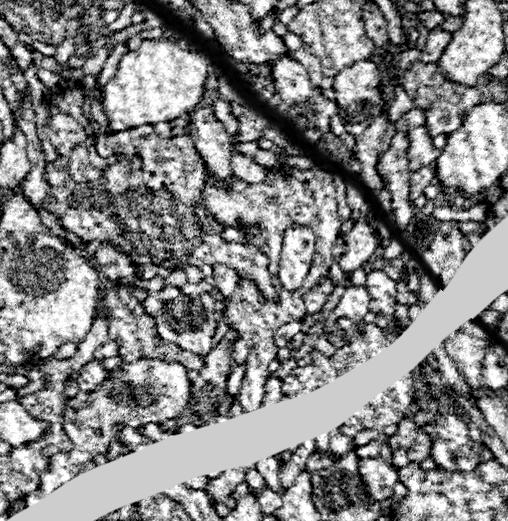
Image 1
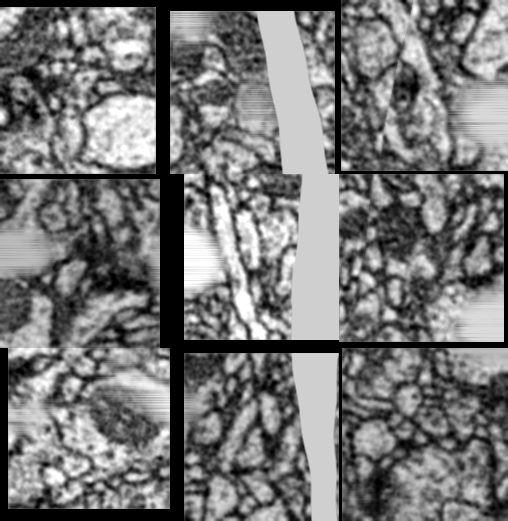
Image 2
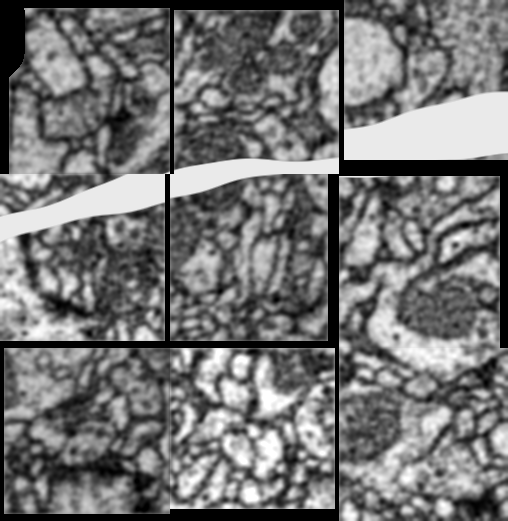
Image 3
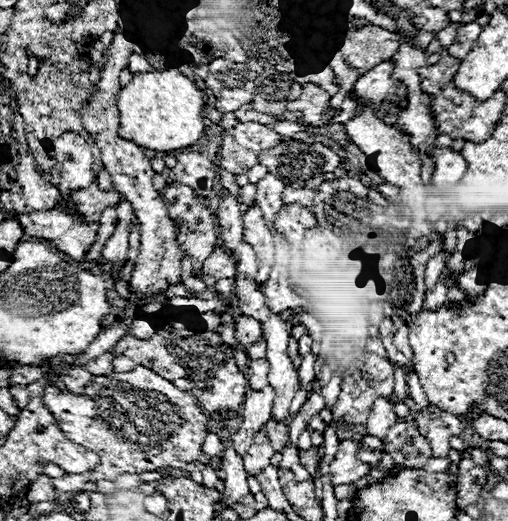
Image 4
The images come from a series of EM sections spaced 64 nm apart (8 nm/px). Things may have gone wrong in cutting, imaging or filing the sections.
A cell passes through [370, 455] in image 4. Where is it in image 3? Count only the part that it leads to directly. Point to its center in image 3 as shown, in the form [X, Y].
[144, 433]

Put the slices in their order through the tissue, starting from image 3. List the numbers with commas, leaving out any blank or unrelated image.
3, 4, 2, 1

